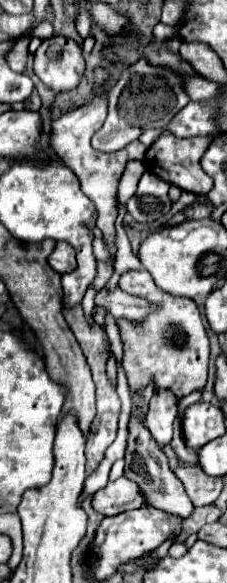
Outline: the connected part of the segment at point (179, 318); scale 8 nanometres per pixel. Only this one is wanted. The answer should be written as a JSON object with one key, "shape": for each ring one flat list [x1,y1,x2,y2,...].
{"shape":[[126,271,118,283,126,293,144,297,150,301,156,311,148,313,142,321,116,319,120,339,122,339,122,369,126,371,126,379,130,391,144,391,150,383,156,389,170,389,178,399,202,391,208,377,208,335,204,331,198,307,192,299,174,297,160,291,148,271]]}

